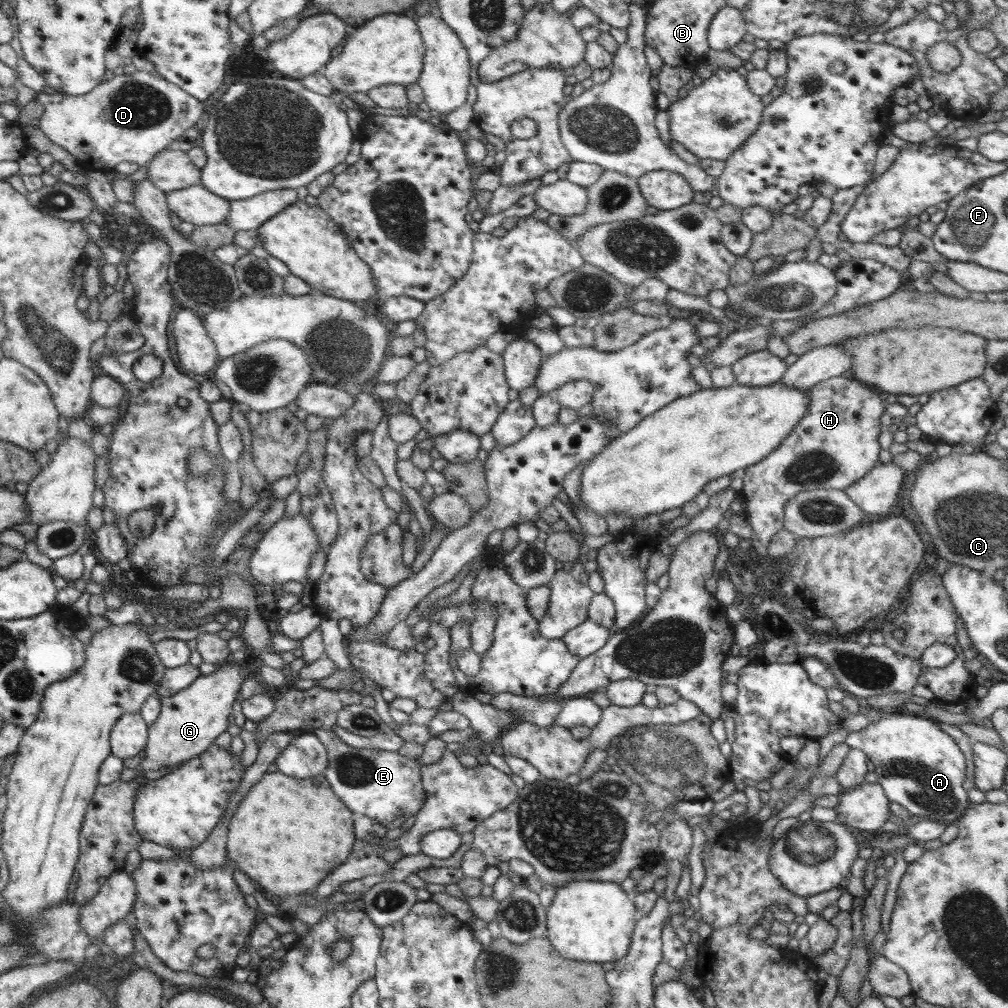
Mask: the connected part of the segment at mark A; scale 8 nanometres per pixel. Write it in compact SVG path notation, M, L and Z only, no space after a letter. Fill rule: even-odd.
M894 711L860 731L849 731L845 744L862 750L875 766L878 784L891 802L898 802L915 819L956 822L971 805L964 789L964 754L953 738L938 728L936 721L923 715Z

